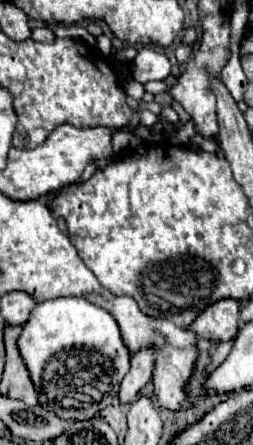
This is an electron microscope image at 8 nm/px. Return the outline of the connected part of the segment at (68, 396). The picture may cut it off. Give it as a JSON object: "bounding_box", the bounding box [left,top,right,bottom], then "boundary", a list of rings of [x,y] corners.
{"bounding_box":[18,297,130,421],"boundary":[[[80,297],[38,303],[24,325],[18,349],[28,365],[40,405],[62,419],[84,421],[94,417],[118,395],[120,381],[130,369],[130,351],[116,319]]]}

